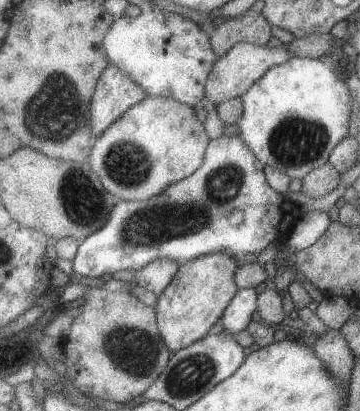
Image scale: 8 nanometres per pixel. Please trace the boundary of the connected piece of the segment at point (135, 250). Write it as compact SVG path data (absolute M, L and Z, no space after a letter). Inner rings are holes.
M220 136L209 140L200 167L184 179L168 185L162 193L156 193L144 201L118 200L110 211L104 227L85 237L78 244L72 259L72 273L82 277L100 277L122 271L134 273L156 259L172 259L182 264L208 253L228 253L230 257L259 255L270 243L276 243L290 231L300 217L300 209L292 205L288 197L276 193L265 179L263 164L254 157L239 136Z

